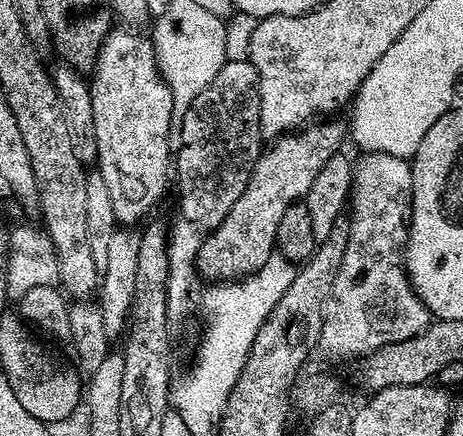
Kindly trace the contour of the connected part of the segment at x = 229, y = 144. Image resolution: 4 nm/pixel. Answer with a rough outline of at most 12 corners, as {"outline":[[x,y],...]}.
{"outline":[[222,71],[183,110],[183,220],[219,227],[262,152],[258,71]]}

